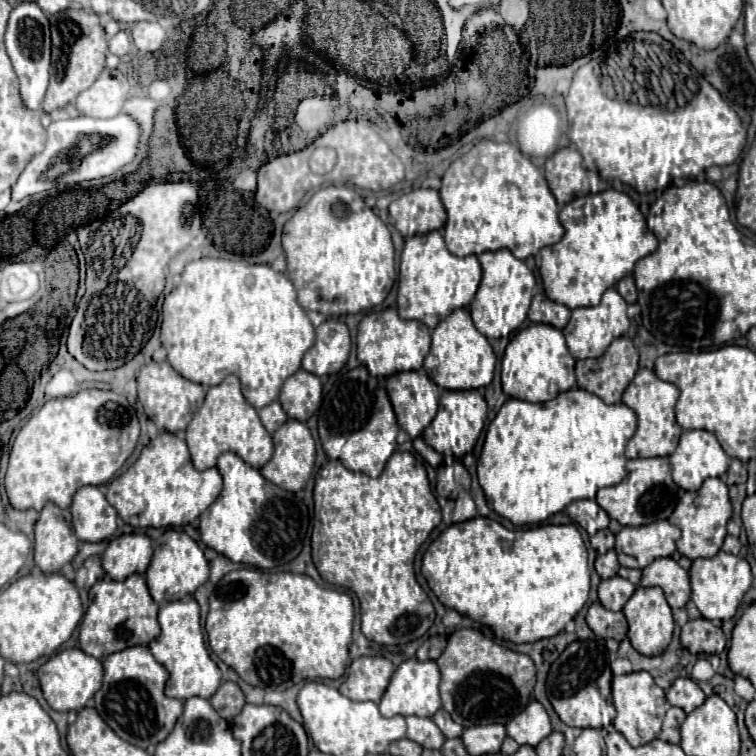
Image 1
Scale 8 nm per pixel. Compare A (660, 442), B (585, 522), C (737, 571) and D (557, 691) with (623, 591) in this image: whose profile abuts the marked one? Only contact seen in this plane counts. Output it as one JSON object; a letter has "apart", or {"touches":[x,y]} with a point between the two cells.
{"A":"apart","B":"apart","C":"apart","D":"apart"}

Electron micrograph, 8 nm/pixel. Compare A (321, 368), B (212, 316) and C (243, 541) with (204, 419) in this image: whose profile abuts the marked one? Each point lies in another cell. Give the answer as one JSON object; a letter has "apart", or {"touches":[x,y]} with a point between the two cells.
{"A":"apart","B":{"touches":[241,388]},"C":{"touches":[239,456]}}

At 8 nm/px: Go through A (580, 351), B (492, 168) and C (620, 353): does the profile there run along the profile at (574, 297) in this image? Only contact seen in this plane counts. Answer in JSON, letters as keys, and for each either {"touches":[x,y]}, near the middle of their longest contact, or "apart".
{"A":{"touches":[597,303]},"B":{"touches":[558,240]},"C":"apart"}

